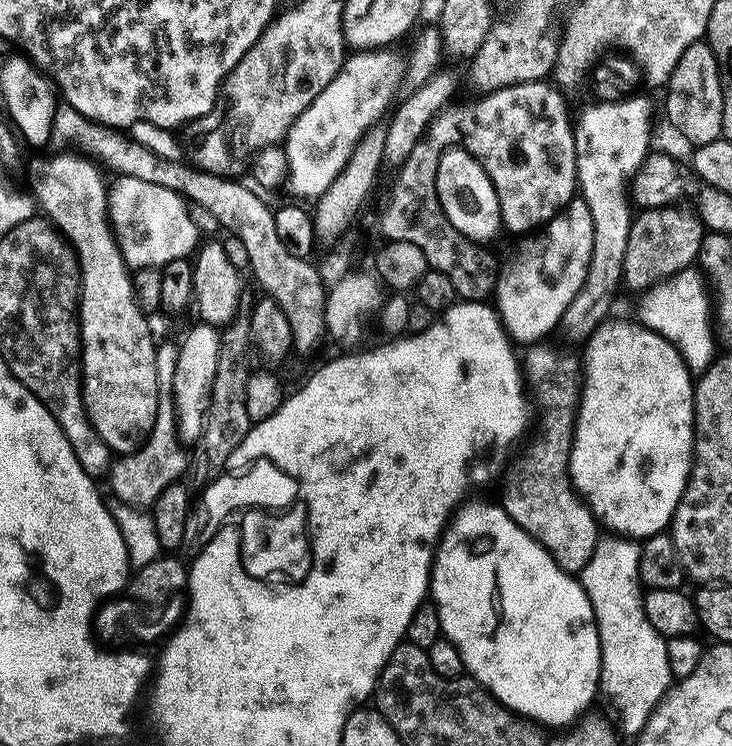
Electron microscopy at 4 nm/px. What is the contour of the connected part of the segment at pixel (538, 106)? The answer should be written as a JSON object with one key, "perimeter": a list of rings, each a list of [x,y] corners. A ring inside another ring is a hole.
{"perimeter":[[[543,79],[526,81],[511,88],[485,91],[478,108],[478,98],[467,101],[464,113],[456,124],[460,136],[469,136],[480,148],[476,160],[486,170],[500,203],[500,222],[512,232],[539,229],[553,220],[574,199],[578,188],[576,179],[576,133],[573,121],[568,120],[568,104],[559,87],[546,84]]]}

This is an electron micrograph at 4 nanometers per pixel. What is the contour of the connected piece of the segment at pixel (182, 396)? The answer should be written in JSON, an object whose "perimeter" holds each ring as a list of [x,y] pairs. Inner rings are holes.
{"perimeter":[[[196,322],[196,325],[184,336],[184,341],[179,341],[178,366],[172,383],[172,395],[176,398],[176,427],[185,441],[199,441],[200,435],[204,433],[204,423],[210,410],[210,394],[214,386],[214,374],[217,369],[219,352],[220,332],[211,324]]]}

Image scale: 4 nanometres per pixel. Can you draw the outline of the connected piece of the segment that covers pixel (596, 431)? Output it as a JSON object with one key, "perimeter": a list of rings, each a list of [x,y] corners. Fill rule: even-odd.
{"perimeter":[[[609,318],[594,330],[594,334],[586,341],[588,350],[582,354],[582,364],[616,364],[616,372],[620,372],[620,380],[592,380],[592,408],[588,408],[588,400],[581,395],[580,410],[576,413],[576,435],[572,441],[572,457],[568,463],[568,472],[572,476],[572,484],[580,493],[588,509],[605,529],[613,533],[629,538],[643,538],[653,536],[656,532],[663,532],[671,525],[672,517],[676,514],[676,507],[684,493],[684,487],[688,484],[688,474],[692,470],[692,457],[694,455],[694,409],[692,398],[694,395],[694,376],[689,372],[684,360],[678,354],[678,350],[666,338],[658,333],[651,332],[639,322],[631,324],[628,320],[615,320]]]}

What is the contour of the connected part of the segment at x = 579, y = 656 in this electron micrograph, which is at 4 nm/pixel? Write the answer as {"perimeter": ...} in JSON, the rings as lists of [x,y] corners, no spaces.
{"perimeter":[[[493,502],[489,508],[471,508],[456,523],[457,532],[451,532],[448,544],[440,551],[442,559],[432,566],[430,577],[430,596],[440,610],[442,633],[457,648],[464,663],[464,672],[476,680],[497,702],[503,704],[508,711],[528,722],[537,725],[549,724],[552,728],[564,728],[575,725],[587,713],[592,699],[598,696],[600,687],[600,635],[596,629],[596,616],[584,588],[575,575],[563,572],[550,558],[550,554],[531,536],[517,526],[504,512],[499,503]]]}

